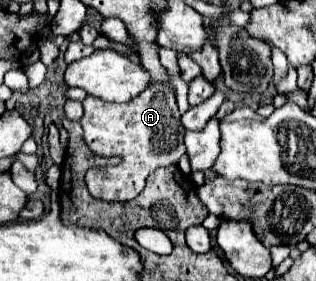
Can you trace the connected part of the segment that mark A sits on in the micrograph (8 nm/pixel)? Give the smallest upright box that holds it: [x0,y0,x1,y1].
[81,82,185,202]

